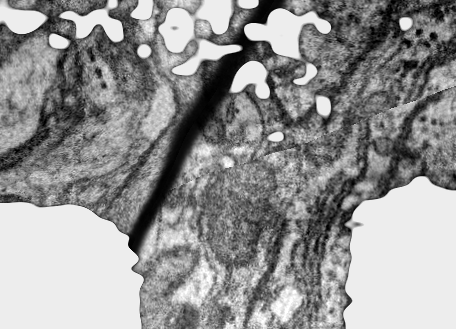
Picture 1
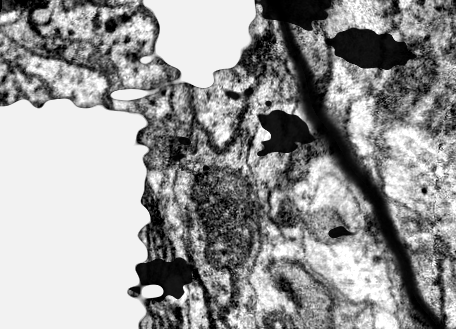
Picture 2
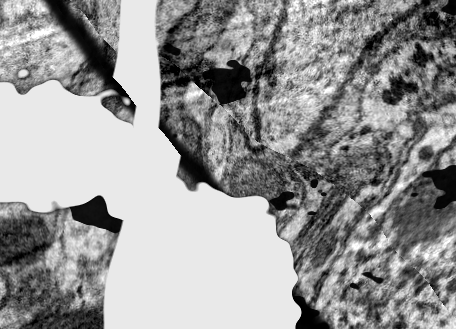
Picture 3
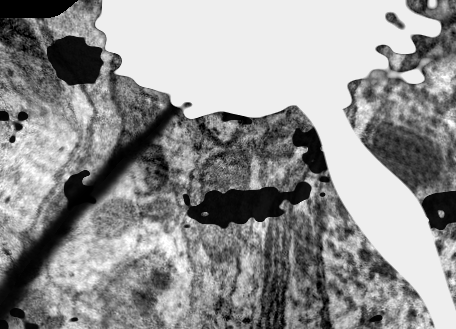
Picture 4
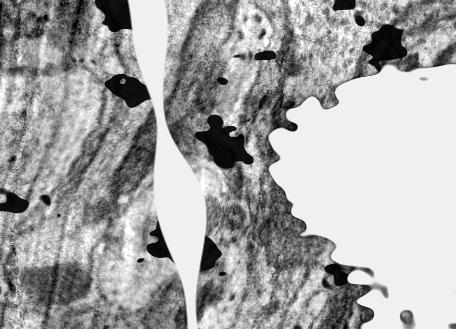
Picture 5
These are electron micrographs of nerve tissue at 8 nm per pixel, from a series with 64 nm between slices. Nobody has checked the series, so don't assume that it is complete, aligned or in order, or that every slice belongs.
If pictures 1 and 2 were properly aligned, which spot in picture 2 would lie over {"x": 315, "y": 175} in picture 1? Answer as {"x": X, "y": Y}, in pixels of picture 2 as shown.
{"x": 162, "y": 177}

